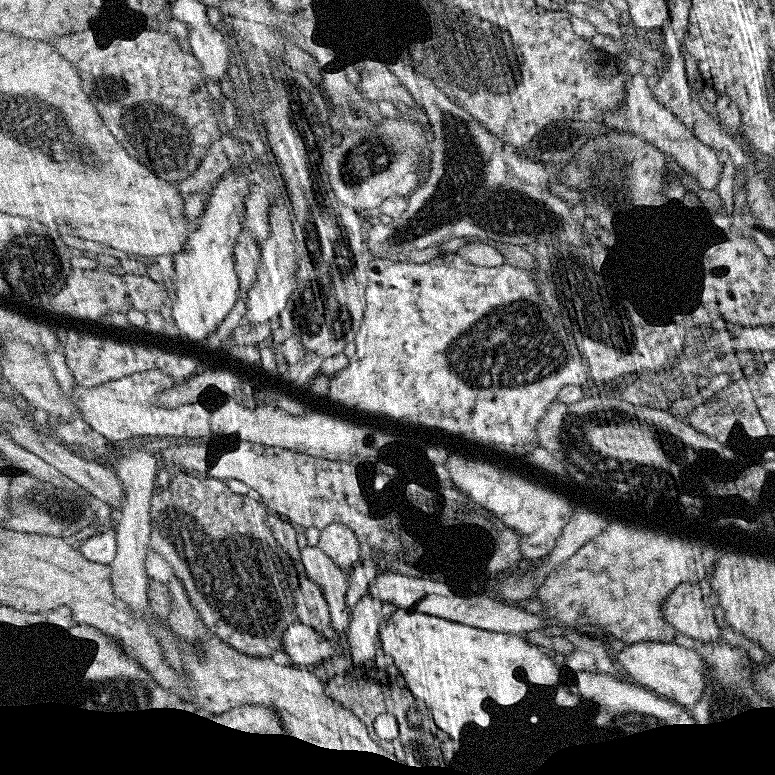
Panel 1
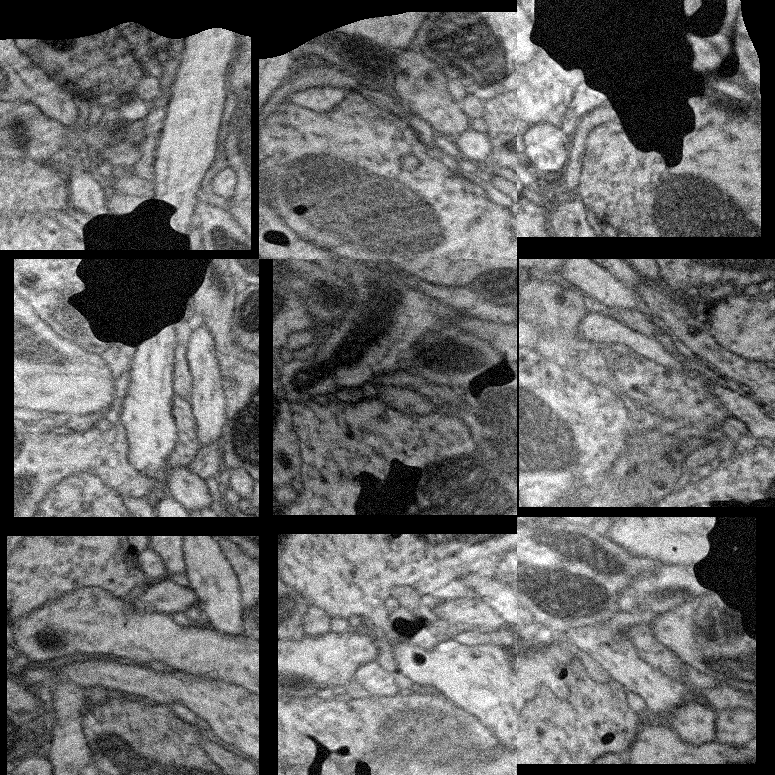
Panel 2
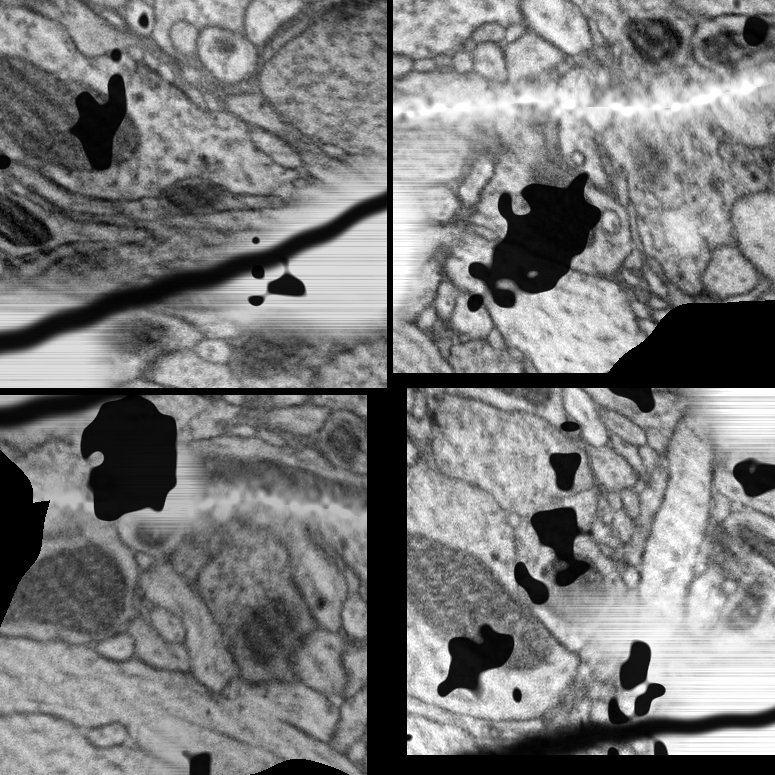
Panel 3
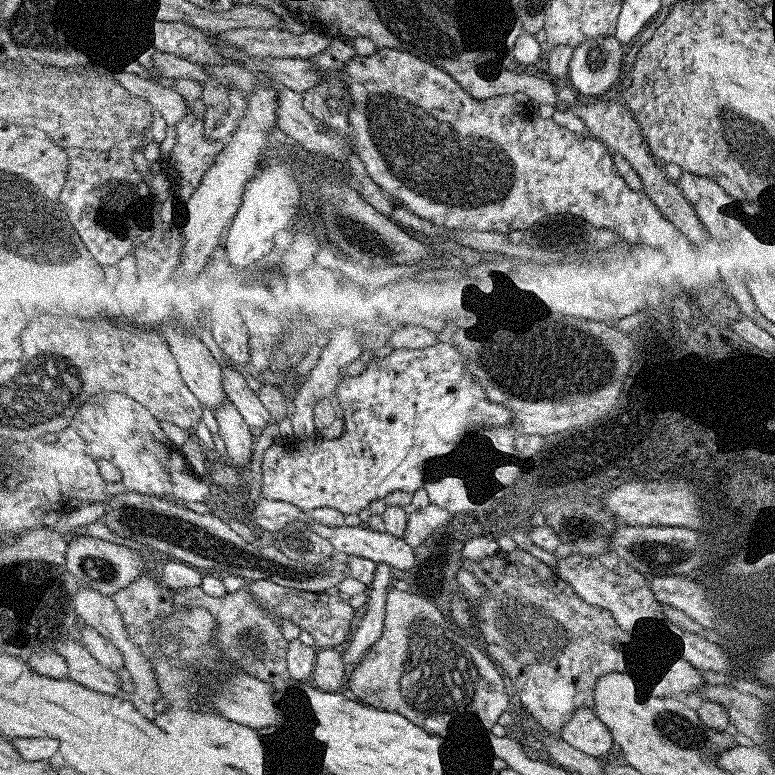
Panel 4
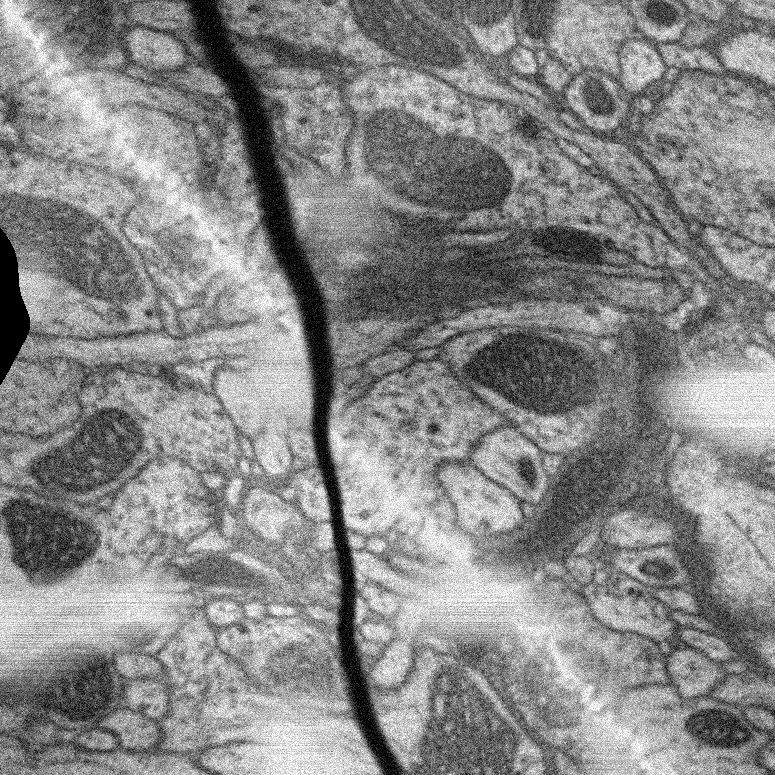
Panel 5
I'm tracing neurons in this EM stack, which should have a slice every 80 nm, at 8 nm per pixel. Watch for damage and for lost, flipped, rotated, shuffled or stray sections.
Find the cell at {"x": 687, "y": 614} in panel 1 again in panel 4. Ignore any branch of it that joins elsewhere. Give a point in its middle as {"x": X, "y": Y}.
{"x": 585, "y": 731}

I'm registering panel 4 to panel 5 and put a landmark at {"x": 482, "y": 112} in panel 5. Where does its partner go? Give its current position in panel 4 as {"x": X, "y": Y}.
{"x": 487, "y": 109}

